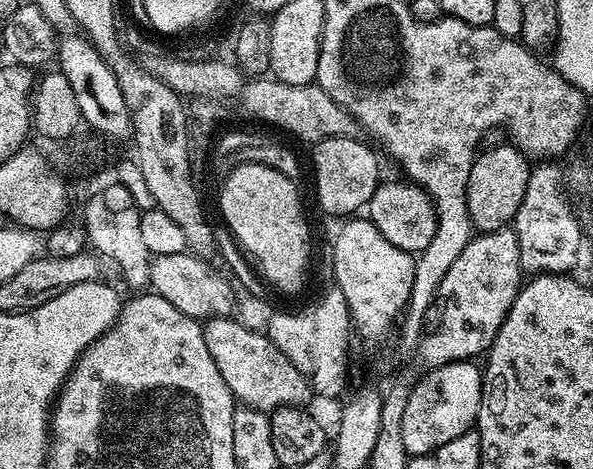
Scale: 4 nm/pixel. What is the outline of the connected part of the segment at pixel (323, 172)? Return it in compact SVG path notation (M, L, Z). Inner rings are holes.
M354 135L329 137L313 146L314 185L318 188L318 201L322 204L324 212L335 213L339 219L357 214L359 212L357 209L365 210L380 184L379 154L377 152L374 154L365 140L357 141L355 137Z

